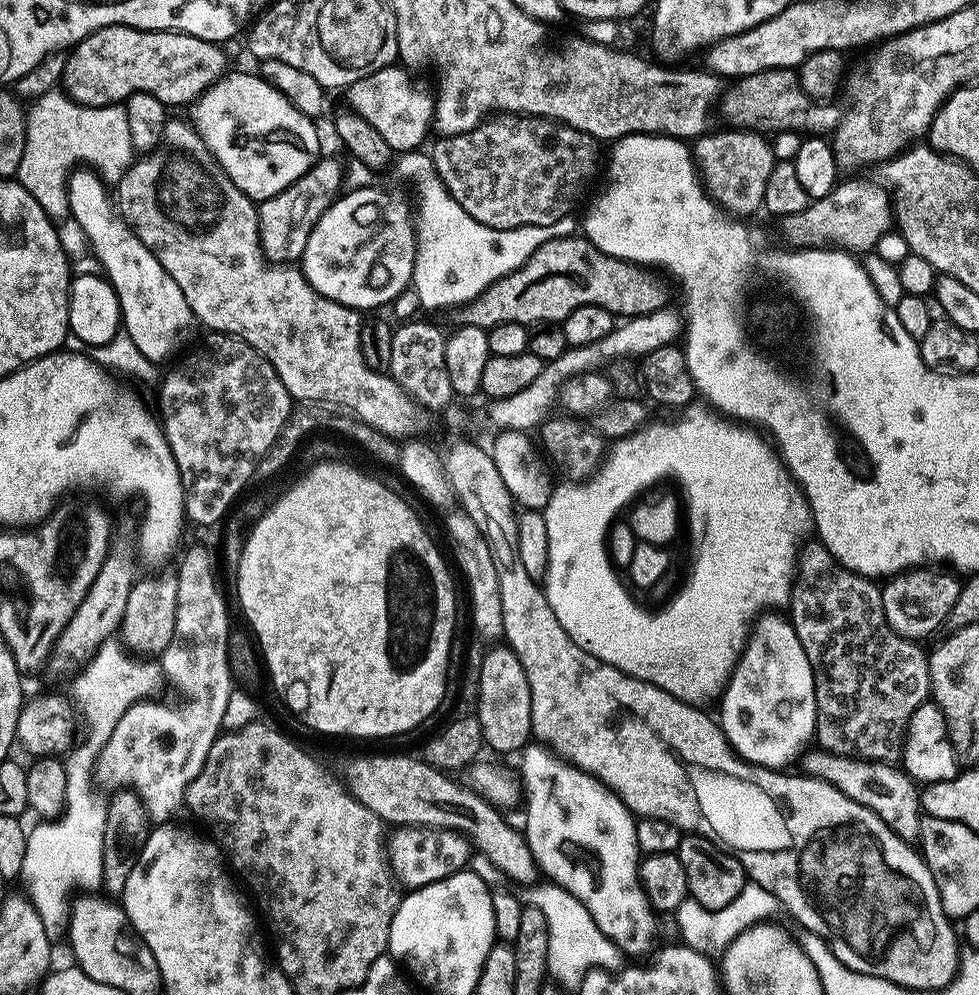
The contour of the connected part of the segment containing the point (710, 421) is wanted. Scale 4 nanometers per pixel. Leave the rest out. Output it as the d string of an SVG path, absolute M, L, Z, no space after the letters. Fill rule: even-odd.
M696 402L685 407L677 415L681 416L669 424L645 423L634 434L615 441L607 449L600 467L587 480L557 483L548 505L542 510L546 518L546 534L550 538L548 570L542 587L550 602L550 610L554 610L554 618L562 622L562 630L566 630L586 654L594 654L594 658L603 664L650 682L666 690L666 694L674 694L674 698L697 706L708 706L711 700L713 703L723 696L745 650L750 629L764 612L763 608L780 610L783 604L785 607L791 601L792 582L805 543L804 535L814 528L808 499L779 451L752 429L755 427L743 428L743 423L713 411ZM666 472L678 474L690 486L694 524L700 524L700 516L704 516L708 530L694 568L694 578L668 612L656 616L654 622L630 602L630 594L634 592L632 576L608 550L602 548L602 532L616 506L620 506L634 490Z

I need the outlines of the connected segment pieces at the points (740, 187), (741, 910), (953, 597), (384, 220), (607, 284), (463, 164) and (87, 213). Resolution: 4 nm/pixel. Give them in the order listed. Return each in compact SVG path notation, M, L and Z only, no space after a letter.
M747 130L724 131L728 132L709 131L691 145L690 151L705 193L725 213L736 218L748 218L744 216L761 211L766 182L770 179L770 170L776 165L777 159L772 153L771 143L761 133Z
M748 882L738 894L738 898L730 902L730 906L718 909L704 908L698 901L689 898L682 902L682 906L676 908L674 919L684 947L698 950L709 958L716 958L727 950L728 944L739 932L745 932L747 928L767 921L771 917L768 915L771 914L772 908L774 909L774 901L770 893L762 890L762 886Z
M928 566L913 568L891 577L885 583L888 585L880 588L886 622L898 635L905 636L907 640L920 642L923 641L923 636L945 627L954 602L958 602L961 585L961 581L955 575L952 577L947 574L952 575L944 570L933 570Z
M380 186L353 188L345 191L318 218L310 238L306 238L306 250L302 257L302 271L310 286L326 298L342 306L357 310L376 308L379 304L391 305L402 294L404 288L412 284L412 267L415 266L416 237L414 220L410 208L396 196L383 192Z
M583 234L553 236L538 246L518 270L498 278L474 299L453 307L451 323L485 330L506 322L539 326L545 322L562 322L578 306L602 306L602 310L616 318L650 314L669 303L663 282L652 272L655 271L631 260L614 258L598 250Z
M496 114L481 120L474 130L440 136L437 141L430 148L430 155L446 190L470 217L482 222L482 226L498 230L522 226L545 228L565 219L596 172L598 141L582 130L558 120L544 120L541 116Z
M75 169L68 179L69 215L75 218L88 238L104 268L103 273L119 298L124 331L144 357L158 364L176 353L191 338L198 321L174 278L167 274L166 268L136 233L114 213L106 191L102 179L91 169Z

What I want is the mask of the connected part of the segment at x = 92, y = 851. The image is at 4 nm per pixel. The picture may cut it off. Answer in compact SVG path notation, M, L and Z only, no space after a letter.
M111 639L96 651L75 680L76 692L84 703L84 714L89 722L88 741L77 743L64 760L67 803L64 804L63 816L51 822L33 823L31 829L40 836L36 848L60 848L60 852L68 852L68 888L73 893L79 890L88 894L101 887L102 838L108 813L102 800L100 804L99 798L92 794L96 758L122 714L126 714L126 710L137 701L159 697L156 695L166 688L166 677L159 663L145 662Z

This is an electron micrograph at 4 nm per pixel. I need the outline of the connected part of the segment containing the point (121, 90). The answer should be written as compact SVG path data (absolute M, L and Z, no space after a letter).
M115 24L91 32L85 40L67 53L64 62L63 91L75 104L85 104L87 108L101 108L107 104L120 104L129 96L148 92L166 106L172 104L191 105L197 97L209 88L215 80L225 75L224 52L219 43L203 40L185 32L155 32L131 28L125 24Z

